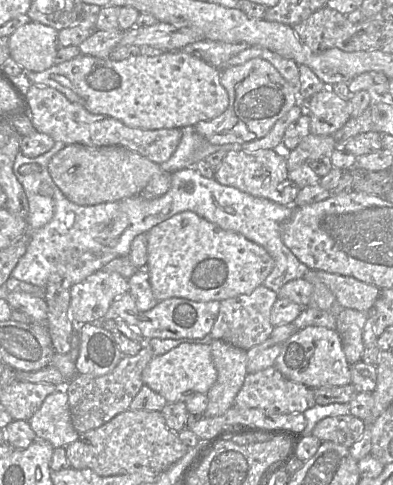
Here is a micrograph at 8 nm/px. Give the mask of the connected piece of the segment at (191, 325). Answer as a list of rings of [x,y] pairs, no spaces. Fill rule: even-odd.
[[[128,293],[116,298],[110,305],[104,319],[123,320],[140,332],[145,340],[151,338],[181,339],[203,338],[207,336],[217,318],[220,301],[193,301],[185,298],[172,297],[158,301],[148,311],[139,311],[134,298]]]

